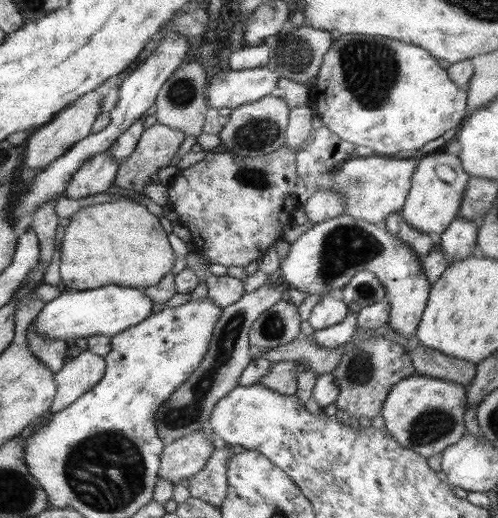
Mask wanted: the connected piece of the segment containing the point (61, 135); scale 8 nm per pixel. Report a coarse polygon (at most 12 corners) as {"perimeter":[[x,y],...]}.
{"perimeter":[[95,91],[30,135],[21,168],[38,169],[91,134]]}

